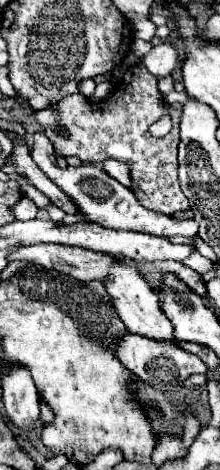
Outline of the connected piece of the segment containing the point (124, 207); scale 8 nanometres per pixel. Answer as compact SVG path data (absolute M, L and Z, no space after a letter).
M37 132L33 134L33 150L31 156L35 160L35 164L65 192L73 198L73 202L77 202L77 206L81 208L83 220L87 222L97 222L105 228L115 228L115 230L133 230L133 232L145 232L145 234L153 234L153 236L187 236L193 238L199 230L199 224L191 218L191 220L175 220L169 214L157 212L157 210L149 210L145 206L139 204L139 200L133 196L133 192L119 184L117 180L113 180L107 172L103 172L101 166L93 166L93 164L81 164L81 166L67 166L67 168L59 168L55 164L55 152L53 146L49 144L49 140Z

